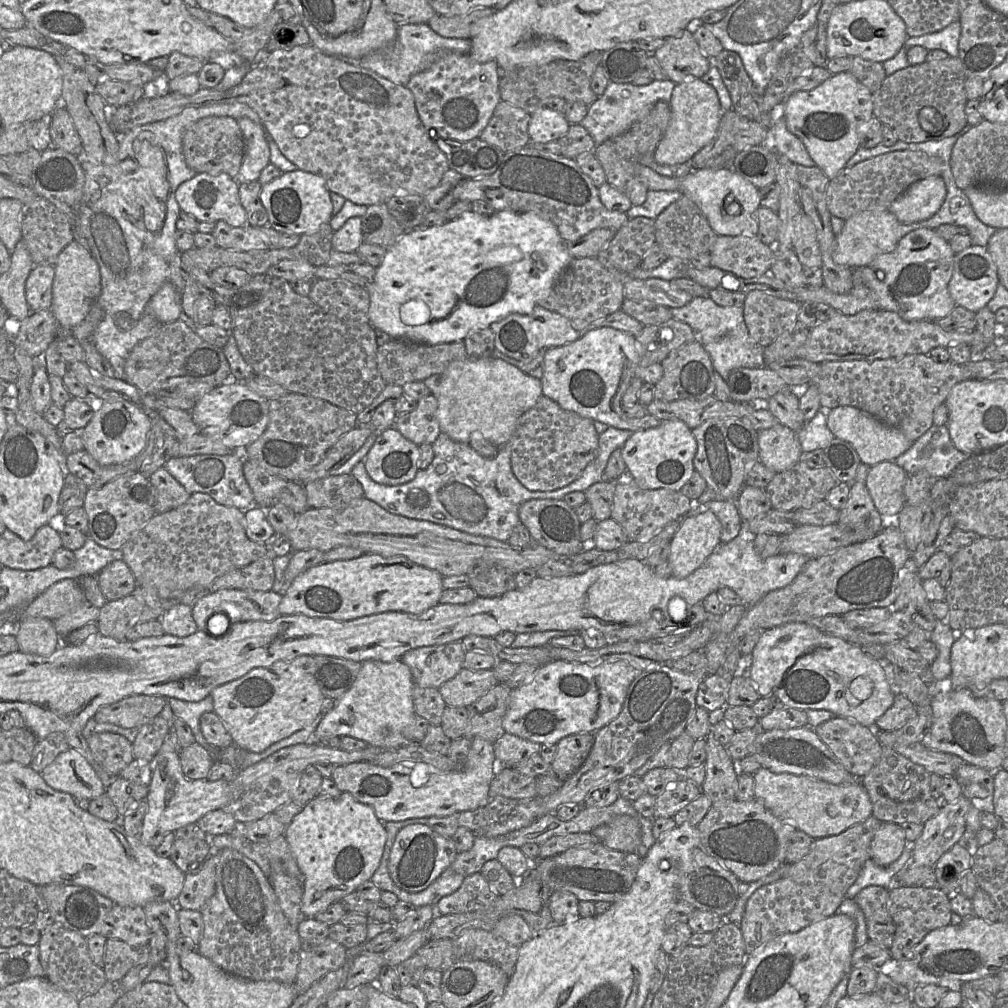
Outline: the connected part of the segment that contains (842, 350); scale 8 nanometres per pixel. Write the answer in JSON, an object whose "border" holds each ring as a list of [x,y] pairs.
{"border":[[[882,309],[863,310],[854,315],[838,311],[825,322],[810,328],[805,344],[796,351],[796,358],[811,362],[889,359],[911,354],[928,354],[935,347],[958,343],[969,346],[973,332],[947,331],[934,321],[906,321],[897,313]]]}

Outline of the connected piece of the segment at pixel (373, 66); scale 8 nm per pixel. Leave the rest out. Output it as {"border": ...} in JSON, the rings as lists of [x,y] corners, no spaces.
{"border":[[[399,24],[396,38],[386,46],[366,56],[354,59],[342,57],[348,62],[369,69],[398,85],[406,86],[410,79],[419,72],[428,69],[439,55],[445,51],[469,53],[469,38],[447,38],[433,31],[428,24]]]}

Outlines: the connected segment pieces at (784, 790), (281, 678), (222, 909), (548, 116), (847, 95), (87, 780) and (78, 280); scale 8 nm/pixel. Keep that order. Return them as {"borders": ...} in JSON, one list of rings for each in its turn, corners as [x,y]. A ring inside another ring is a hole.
{"borders":[[[[762,767],[752,775],[755,799],[758,799],[774,816],[791,823],[796,830],[805,832],[813,839],[838,835],[872,815],[872,803],[869,794],[859,780],[835,785],[805,775],[774,773]]],[[[301,655],[293,660],[280,660],[267,667],[253,668],[244,676],[215,687],[210,695],[213,698],[213,712],[221,718],[234,744],[253,753],[261,753],[272,744],[309,726],[320,714],[325,698],[315,678],[312,655]]],[[[220,849],[216,853],[215,893],[200,912],[203,933],[199,954],[240,978],[295,982],[302,941],[281,910],[268,876],[255,862],[236,850]]],[[[540,107],[531,114],[528,133],[531,142],[548,143],[564,136],[570,123],[562,112]]],[[[850,71],[839,72],[812,90],[786,98],[783,116],[787,129],[802,141],[815,165],[832,179],[861,147],[873,118],[872,93]]],[[[75,748],[60,753],[42,772],[48,786],[74,798],[89,801],[105,792],[105,786],[86,758]]],[[[73,240],[58,255],[54,270],[55,277],[50,310],[63,330],[72,331],[76,325],[85,319],[93,303],[97,302],[101,291],[99,267],[90,250],[86,250]]]]}

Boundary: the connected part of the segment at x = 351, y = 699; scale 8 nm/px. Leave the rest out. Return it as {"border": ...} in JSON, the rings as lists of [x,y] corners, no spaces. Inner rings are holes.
{"border":[[[400,659],[393,662],[367,660],[362,662],[358,676],[350,688],[341,698],[335,700],[334,708],[324,715],[315,731],[307,740],[307,744],[320,744],[323,739],[333,736],[350,736],[365,741],[368,746],[382,749],[396,749],[409,741],[402,732],[411,722],[414,712],[413,689],[414,681],[410,668]]]}

